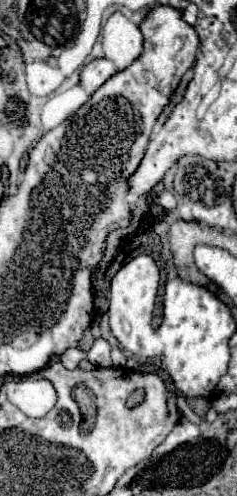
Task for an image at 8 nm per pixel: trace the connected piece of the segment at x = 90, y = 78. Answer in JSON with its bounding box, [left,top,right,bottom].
[80,59,120,93]

